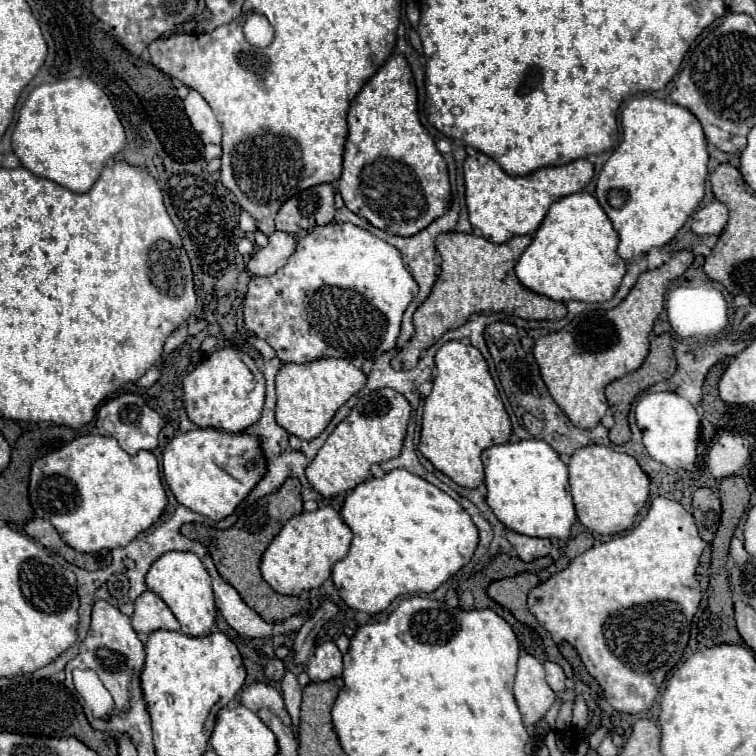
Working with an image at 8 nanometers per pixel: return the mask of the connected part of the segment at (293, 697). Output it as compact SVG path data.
M285 672L283 680L281 680L281 690L283 690L283 700L285 700L285 706L287 706L287 712L291 714L291 720L293 720L293 730L297 734L299 704L301 704L301 686L299 686L295 674Z

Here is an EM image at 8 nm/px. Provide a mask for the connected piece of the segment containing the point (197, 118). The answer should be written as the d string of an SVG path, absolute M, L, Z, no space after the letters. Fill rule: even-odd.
M191 90L183 98L183 106L185 106L185 114L187 114L191 126L201 136L201 140L205 144L219 144L221 142L221 126L215 118L213 110L205 102L205 98L197 90Z

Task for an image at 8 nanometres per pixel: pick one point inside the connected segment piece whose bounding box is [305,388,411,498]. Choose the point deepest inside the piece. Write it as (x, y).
(373, 432)

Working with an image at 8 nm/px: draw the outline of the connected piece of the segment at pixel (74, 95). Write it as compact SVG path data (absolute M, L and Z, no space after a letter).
M67 78L55 84L41 84L27 96L19 110L11 146L21 164L35 176L53 180L71 192L87 192L99 178L105 160L123 150L125 132L109 96L101 90L101 86L89 78Z

